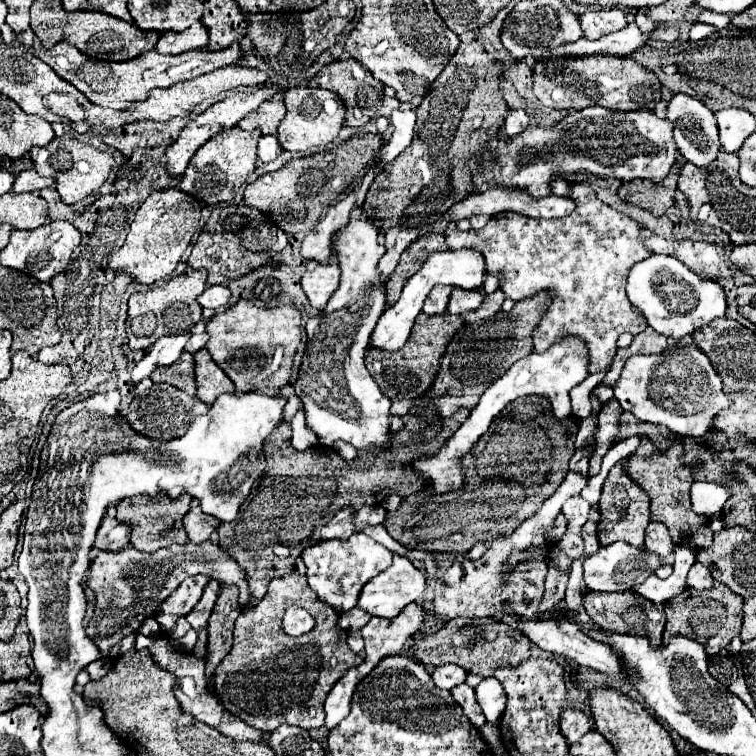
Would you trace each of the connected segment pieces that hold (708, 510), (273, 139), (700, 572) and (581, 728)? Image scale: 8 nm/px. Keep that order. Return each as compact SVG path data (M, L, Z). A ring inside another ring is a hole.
M693 482L689 496L691 496L691 506L693 506L695 514L715 520L721 514L723 502L727 500L727 490L723 484Z
M261 136L257 144L257 156L261 162L271 162L281 154L281 146L277 142L277 136Z
M695 562L695 566L689 570L687 584L691 588L703 592L703 590L709 590L713 586L713 576L711 576L711 572L705 566L699 566L699 562Z
M567 708L567 710L561 712L559 728L561 728L561 734L567 738L567 744L573 744L573 742L577 742L585 732L591 730L591 722L589 722L589 718L587 718L583 712L573 710L573 708Z

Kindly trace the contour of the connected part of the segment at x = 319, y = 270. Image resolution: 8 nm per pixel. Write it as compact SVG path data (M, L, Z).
M319 264L315 270L305 272L301 278L301 288L309 304L317 310L323 310L331 294L339 288L341 270L335 264Z

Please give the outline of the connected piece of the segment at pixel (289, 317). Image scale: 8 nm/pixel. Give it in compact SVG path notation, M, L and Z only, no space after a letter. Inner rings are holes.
M249 300L219 310L207 322L207 350L215 364L233 380L239 392L281 388L289 382L295 350L301 342L301 310L281 304L277 308L257 308Z

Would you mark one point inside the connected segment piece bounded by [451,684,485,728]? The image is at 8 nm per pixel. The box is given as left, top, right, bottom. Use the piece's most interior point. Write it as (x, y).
(464, 695)

